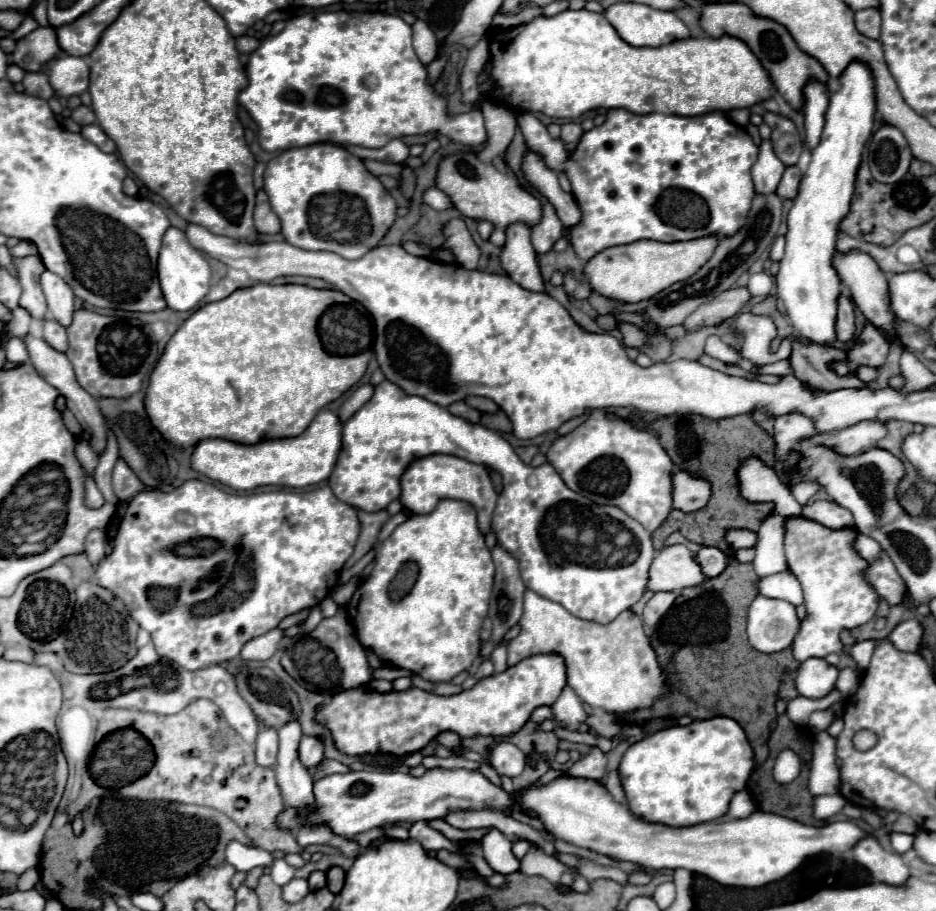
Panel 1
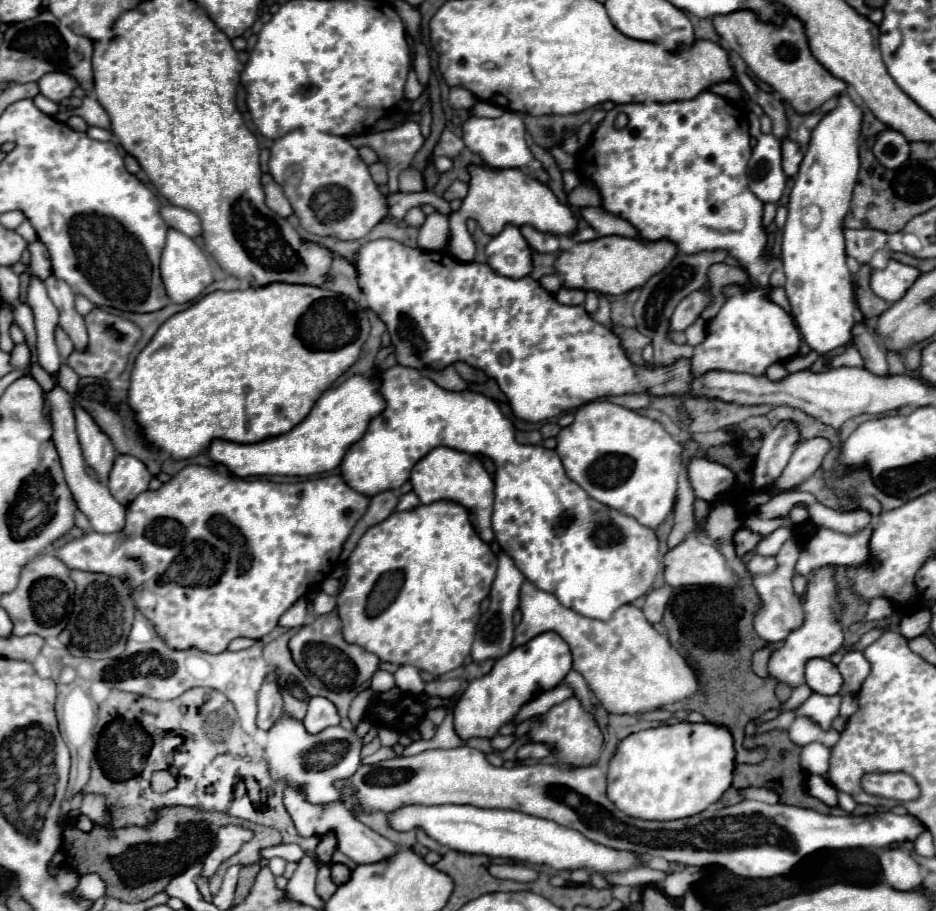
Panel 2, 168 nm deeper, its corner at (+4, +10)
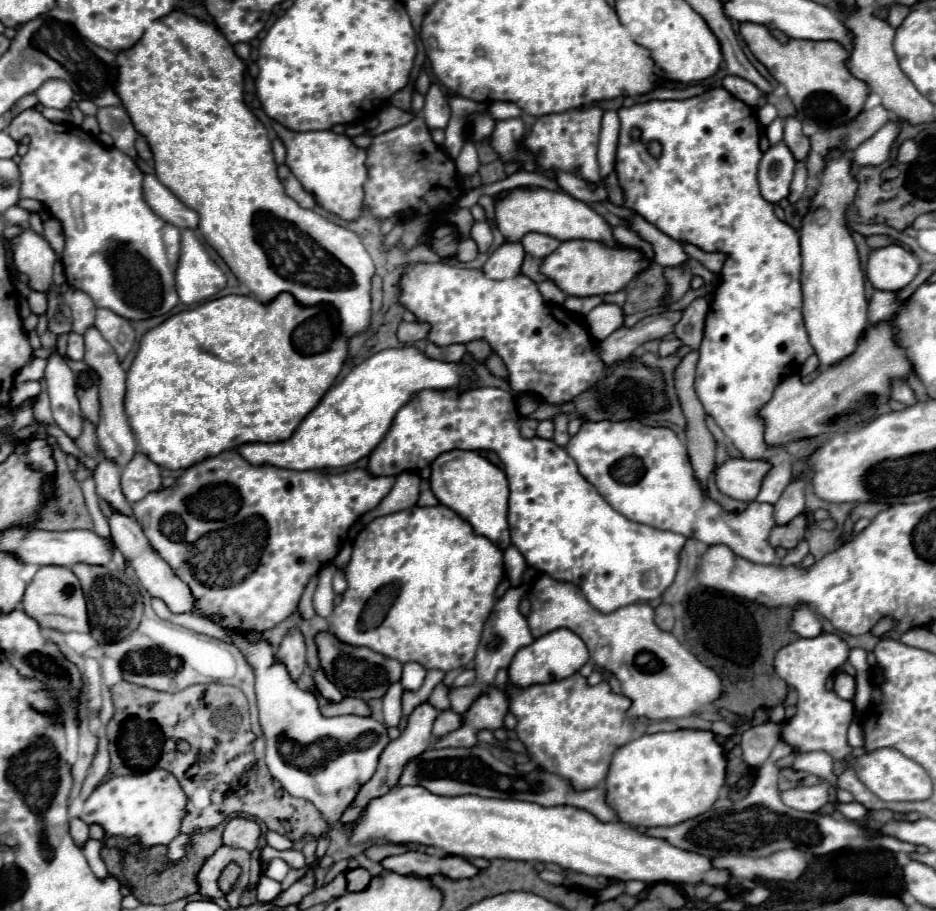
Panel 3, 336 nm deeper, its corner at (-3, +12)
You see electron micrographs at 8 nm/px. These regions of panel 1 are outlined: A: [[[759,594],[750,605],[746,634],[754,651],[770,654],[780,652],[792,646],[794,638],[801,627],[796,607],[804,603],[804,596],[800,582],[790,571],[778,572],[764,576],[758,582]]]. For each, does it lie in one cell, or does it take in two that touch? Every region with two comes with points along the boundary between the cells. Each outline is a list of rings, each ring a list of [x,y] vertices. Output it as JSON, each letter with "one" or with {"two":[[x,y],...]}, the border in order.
{"A":{"two":[[759,593],[766,597],[785,599],[795,607]]}}

